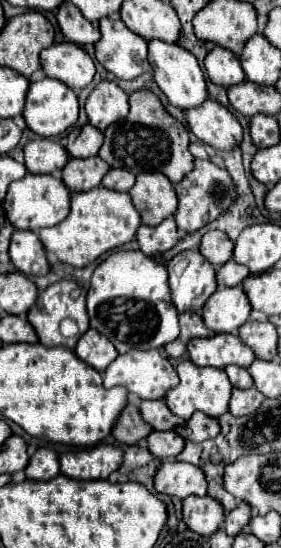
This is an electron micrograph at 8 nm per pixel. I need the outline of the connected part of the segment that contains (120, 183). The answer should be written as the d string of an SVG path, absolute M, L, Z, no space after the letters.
M109 169L101 185L113 191L129 191L135 185L135 175L129 173L127 169Z

